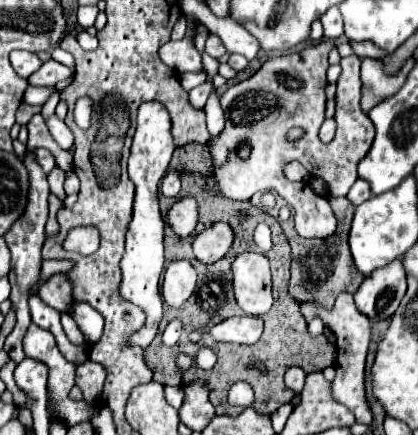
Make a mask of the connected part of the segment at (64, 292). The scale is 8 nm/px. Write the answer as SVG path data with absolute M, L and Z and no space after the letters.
M65 273L53 275L39 287L37 295L49 307L53 307L57 311L69 311L69 307L73 305L73 301L71 301L71 279L67 279Z

